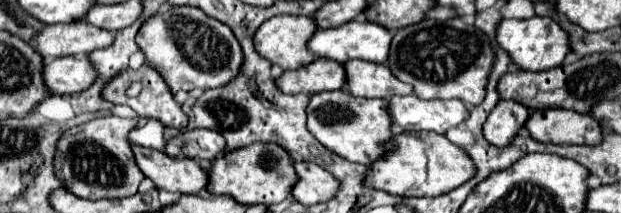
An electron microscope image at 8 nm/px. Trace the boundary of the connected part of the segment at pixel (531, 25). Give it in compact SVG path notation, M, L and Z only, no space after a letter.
M550 17L532 19L502 19L496 27L496 43L510 55L512 63L522 71L546 71L558 67L568 53L568 37Z

